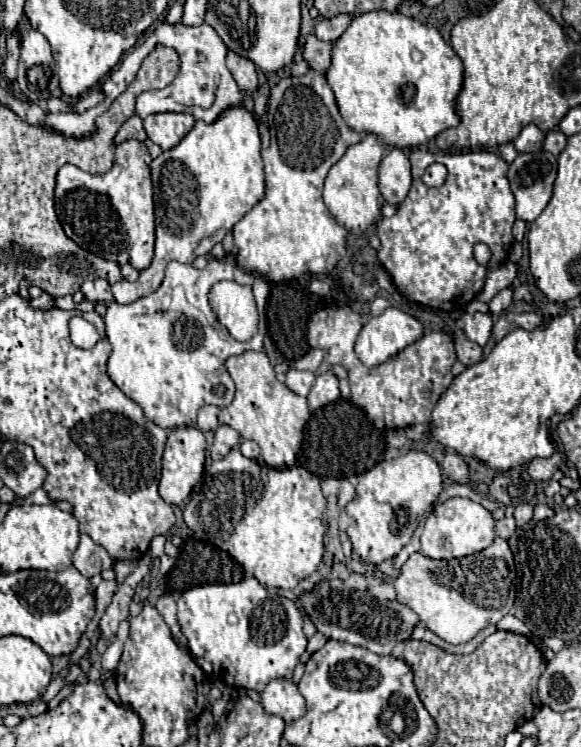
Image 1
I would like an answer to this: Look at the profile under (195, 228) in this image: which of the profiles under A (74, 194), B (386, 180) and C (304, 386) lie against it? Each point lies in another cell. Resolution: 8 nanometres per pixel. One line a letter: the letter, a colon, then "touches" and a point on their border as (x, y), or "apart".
A: touches (154, 216)
B: apart
C: apart

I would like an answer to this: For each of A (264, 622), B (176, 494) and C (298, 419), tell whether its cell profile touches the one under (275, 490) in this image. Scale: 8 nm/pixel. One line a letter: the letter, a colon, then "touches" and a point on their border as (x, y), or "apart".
A: touches (260, 583)
B: touches (204, 473)
C: touches (277, 467)

